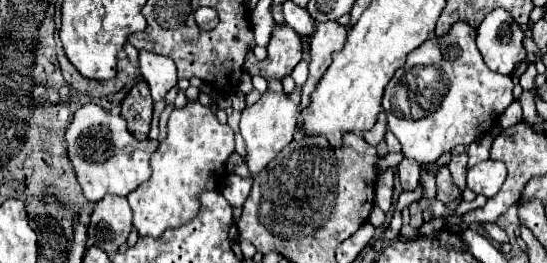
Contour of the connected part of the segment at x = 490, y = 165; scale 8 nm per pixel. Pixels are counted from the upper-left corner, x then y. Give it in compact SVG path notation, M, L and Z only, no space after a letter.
M487 159L487 161L473 165L467 171L467 187L485 197L493 197L499 193L505 177L507 177L505 165L501 161Z

